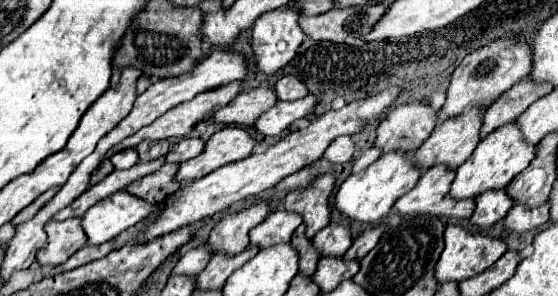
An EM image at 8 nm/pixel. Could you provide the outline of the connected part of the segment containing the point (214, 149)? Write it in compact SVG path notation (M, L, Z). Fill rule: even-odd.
M233 125L223 127L221 131L211 135L211 139L205 143L205 149L199 157L193 157L191 161L185 161L179 165L175 179L179 183L201 179L203 175L227 163L245 159L247 155L251 155L255 145L257 141L251 139L249 133L243 131L241 127L233 127Z

